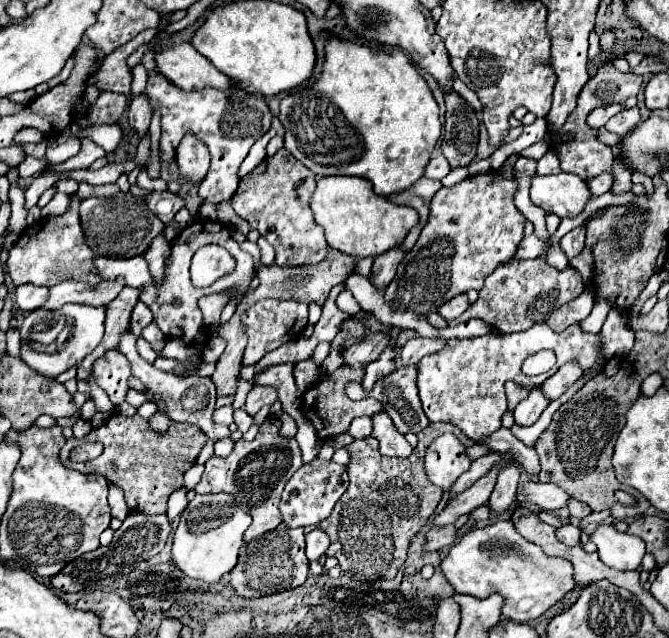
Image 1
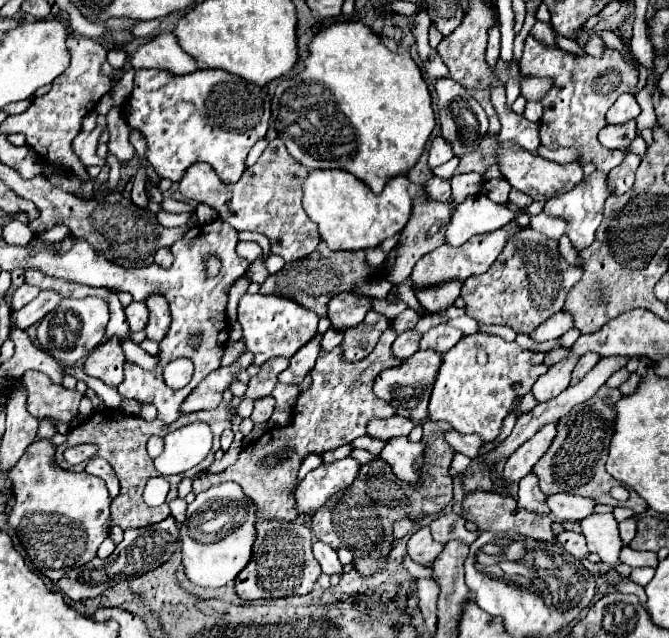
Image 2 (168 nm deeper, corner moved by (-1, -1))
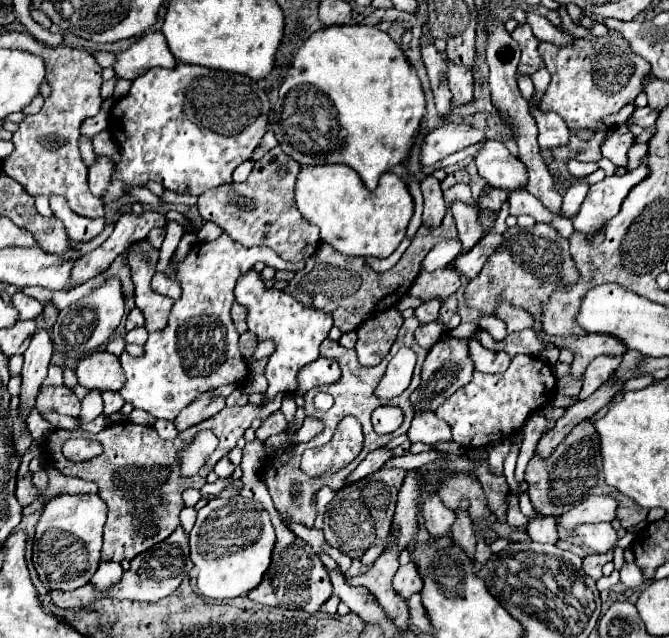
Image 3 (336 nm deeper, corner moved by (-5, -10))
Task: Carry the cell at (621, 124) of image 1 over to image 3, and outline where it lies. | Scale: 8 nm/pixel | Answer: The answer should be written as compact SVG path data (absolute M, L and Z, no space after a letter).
M612 133L606 141L604 141L604 147L602 147L602 157L610 159L616 167L626 167L628 163L628 149L632 147L634 143L634 135L632 133Z

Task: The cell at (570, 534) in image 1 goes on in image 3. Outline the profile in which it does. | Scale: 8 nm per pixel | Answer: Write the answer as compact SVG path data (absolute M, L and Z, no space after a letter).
M613 549L608 551L608 555L586 555L582 559L582 567L584 567L586 575L590 575L594 579L600 579L604 563L608 563L608 561L612 561L613 559L613 551Z

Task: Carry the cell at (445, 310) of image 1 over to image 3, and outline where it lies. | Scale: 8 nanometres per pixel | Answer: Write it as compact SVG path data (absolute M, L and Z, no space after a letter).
M444 267L444 269L436 269L434 273L420 271L420 275L416 277L408 293L414 297L420 297L422 301L430 301L430 299L446 301L458 289L460 289L458 273L452 271L450 267Z

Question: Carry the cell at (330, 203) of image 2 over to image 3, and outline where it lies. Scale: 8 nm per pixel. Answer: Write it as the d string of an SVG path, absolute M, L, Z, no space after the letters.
M344 165L302 167L302 171L298 175L298 183L296 183L296 205L308 223L320 227L322 243L332 245L338 253L348 255L348 257L366 257L366 255L388 257L388 255L392 255L392 251L404 239L408 221L414 215L412 195L408 191L406 181L400 175L390 171L380 179L376 191L368 191L364 187L362 179L350 167L344 167Z

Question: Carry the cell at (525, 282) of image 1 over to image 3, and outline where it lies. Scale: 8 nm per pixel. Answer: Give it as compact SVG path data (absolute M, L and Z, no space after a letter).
M536 223L532 229L522 229L516 225L506 231L502 247L494 251L484 265L484 271L466 285L464 301L470 309L478 309L488 315L496 315L498 301L508 301L510 305L528 311L534 317L536 333L540 333L542 309L550 295L558 289L574 285L578 277L578 269L568 253L568 241L562 239L556 229L546 223Z

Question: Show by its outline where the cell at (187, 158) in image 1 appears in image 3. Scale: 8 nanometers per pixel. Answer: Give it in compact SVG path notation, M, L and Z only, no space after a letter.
M274 147L260 161L256 161L250 177L244 183L230 183L208 189L198 197L196 207L206 221L220 225L224 233L228 233L244 247L266 245L272 247L284 261L308 261L320 247L320 237L318 227L308 225L294 203L298 173L300 165L290 159L280 147Z

